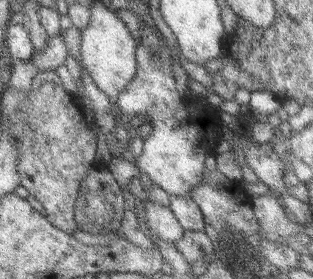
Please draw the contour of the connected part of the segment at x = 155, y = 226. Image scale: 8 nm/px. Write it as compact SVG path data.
M144 200L143 209L147 228L156 234L158 239L174 244L174 241L182 236L185 230L168 207Z

